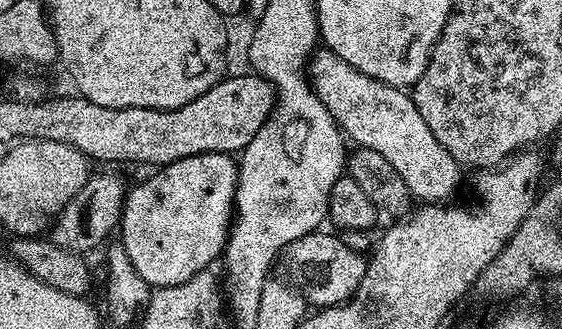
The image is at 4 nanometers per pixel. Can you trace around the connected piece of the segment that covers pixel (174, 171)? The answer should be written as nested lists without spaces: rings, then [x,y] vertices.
[[[203,152],[190,158],[182,158],[178,162],[170,162],[157,167],[153,176],[148,176],[136,189],[129,191],[124,198],[124,213],[120,215],[120,226],[118,229],[119,243],[123,244],[126,254],[130,254],[130,262],[134,262],[134,270],[146,278],[146,282],[152,285],[153,289],[165,288],[166,286],[178,286],[194,274],[203,272],[213,267],[212,263],[221,259],[224,248],[228,244],[228,233],[232,230],[232,221],[234,219],[234,205],[236,202],[236,183],[240,173],[237,161],[226,152]]]

